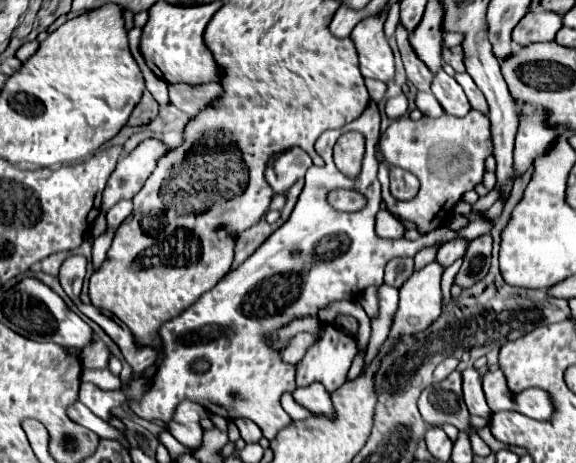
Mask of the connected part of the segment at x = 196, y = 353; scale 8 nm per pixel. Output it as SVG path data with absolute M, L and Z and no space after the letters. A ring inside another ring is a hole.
M370 102L368 110L340 130L324 132L316 142L316 152L324 152L324 168L312 166L306 172L306 188L290 214L290 218L266 238L266 242L236 270L228 272L210 292L206 292L196 304L184 310L178 318L166 322L160 328L164 340L164 362L154 376L152 388L146 394L144 418L170 422L176 404L185 399L204 406L210 414L224 416L228 420L246 418L258 424L268 440L288 426L292 418L280 406L280 396L296 388L296 366L286 364L282 354L270 346L270 336L296 318L318 316L318 310L336 300L356 300L356 296L368 286L380 286L384 266L398 256L414 256L424 246L434 242L448 242L464 236L474 240L488 234L494 220L478 218L460 232L452 232L442 226L424 234L420 240L382 240L374 232L374 218L380 210L380 182L376 178L378 160L376 144L380 140L380 112L377 104ZM348 130L358 130L366 136L366 156L360 180L356 188L368 188L370 204L360 212L338 212L328 202L328 192L336 188L352 188L352 180L338 172L332 160L332 146ZM272 276L304 276L304 280L272 280ZM284 288L304 288L304 292L284 292ZM206 360L210 368L206 372L194 372L192 362ZM232 392L238 396L234 398Z

